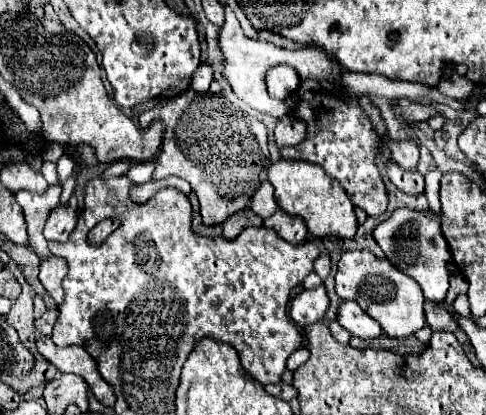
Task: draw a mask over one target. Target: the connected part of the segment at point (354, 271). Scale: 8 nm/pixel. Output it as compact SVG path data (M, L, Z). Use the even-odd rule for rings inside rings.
M366 250L344 252L338 262L336 294L342 300L358 302L364 312L382 324L382 330L390 338L406 338L426 326L424 318L424 296L418 282L394 268L386 258L376 258Z

